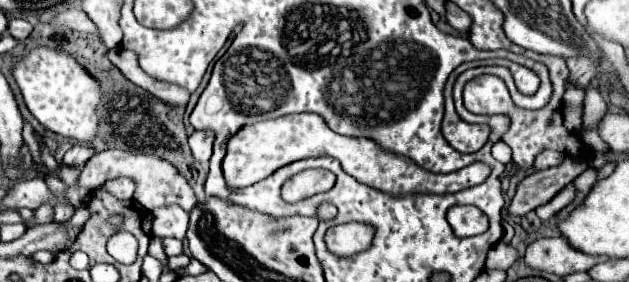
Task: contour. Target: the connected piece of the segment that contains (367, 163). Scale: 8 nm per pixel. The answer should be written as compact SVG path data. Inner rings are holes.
M287 114L275 120L257 122L251 126L241 128L227 144L227 156L223 160L223 174L229 186L233 188L245 188L251 186L269 174L273 174L277 168L291 164L295 160L303 158L315 158L315 156L333 156L341 162L343 170L357 178L363 184L375 186L383 192L391 194L405 194L405 192L433 192L433 194L447 194L447 192L459 192L461 189L477 186L485 182L491 174L491 166L483 162L474 162L471 165L451 172L451 174L431 174L423 168L419 168L413 160L407 156L395 154L391 150L381 148L375 140L369 138L353 138L353 136L341 136L335 134L321 116L317 114Z

